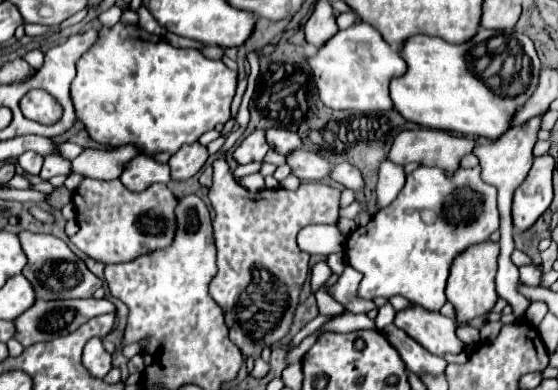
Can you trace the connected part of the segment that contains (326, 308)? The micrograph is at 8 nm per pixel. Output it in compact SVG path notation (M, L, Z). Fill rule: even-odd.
M332 274L332 276L314 292L314 298L316 298L316 302L318 302L318 310L320 310L322 314L340 314L340 312L344 310L344 306L342 306L338 300L334 300L334 296L328 292L330 286L332 286L336 280L338 280L338 276Z

